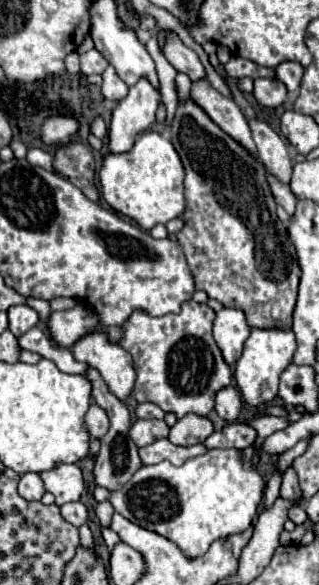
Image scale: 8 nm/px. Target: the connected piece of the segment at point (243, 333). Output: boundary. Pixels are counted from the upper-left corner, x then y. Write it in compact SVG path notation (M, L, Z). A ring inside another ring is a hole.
M222 307L214 319L214 339L228 365L234 365L242 353L242 345L248 339L250 325L240 309Z

